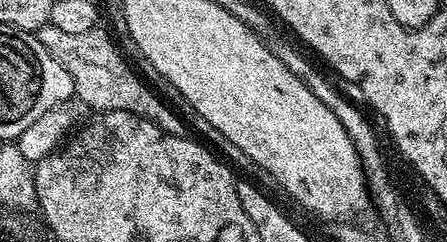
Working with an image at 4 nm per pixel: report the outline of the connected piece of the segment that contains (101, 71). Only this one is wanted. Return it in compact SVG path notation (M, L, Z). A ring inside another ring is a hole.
M46 25L39 28L35 34L39 42L51 53L51 57L55 57L55 61L59 61L59 65L63 65L63 69L67 69L73 82L74 96L78 100L81 98L90 107L90 112L126 111L159 125L159 129L163 129L167 133L185 135L186 120L181 115L177 116L129 68L128 61L121 56L120 49L113 44L112 37L101 30L100 26L95 26L87 33L66 33L63 29Z

